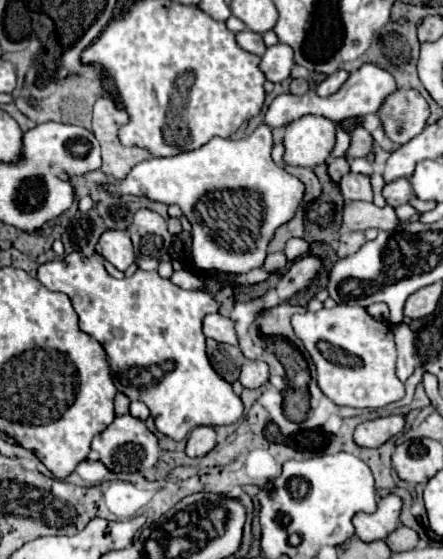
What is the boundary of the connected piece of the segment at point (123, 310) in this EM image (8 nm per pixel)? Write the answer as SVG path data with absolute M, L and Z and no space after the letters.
M72 252L42 264L38 268L38 280L48 290L64 292L70 296L80 316L80 330L96 338L108 356L110 378L114 386L130 400L144 402L150 408L150 416L154 418L158 432L180 442L194 430L194 426L226 426L234 424L242 416L244 404L240 396L234 394L230 382L216 374L206 354L202 318L218 310L212 294L200 290L184 290L162 278L158 272L146 270L138 270L134 276L118 280L106 272L100 260L88 258L82 252Z

